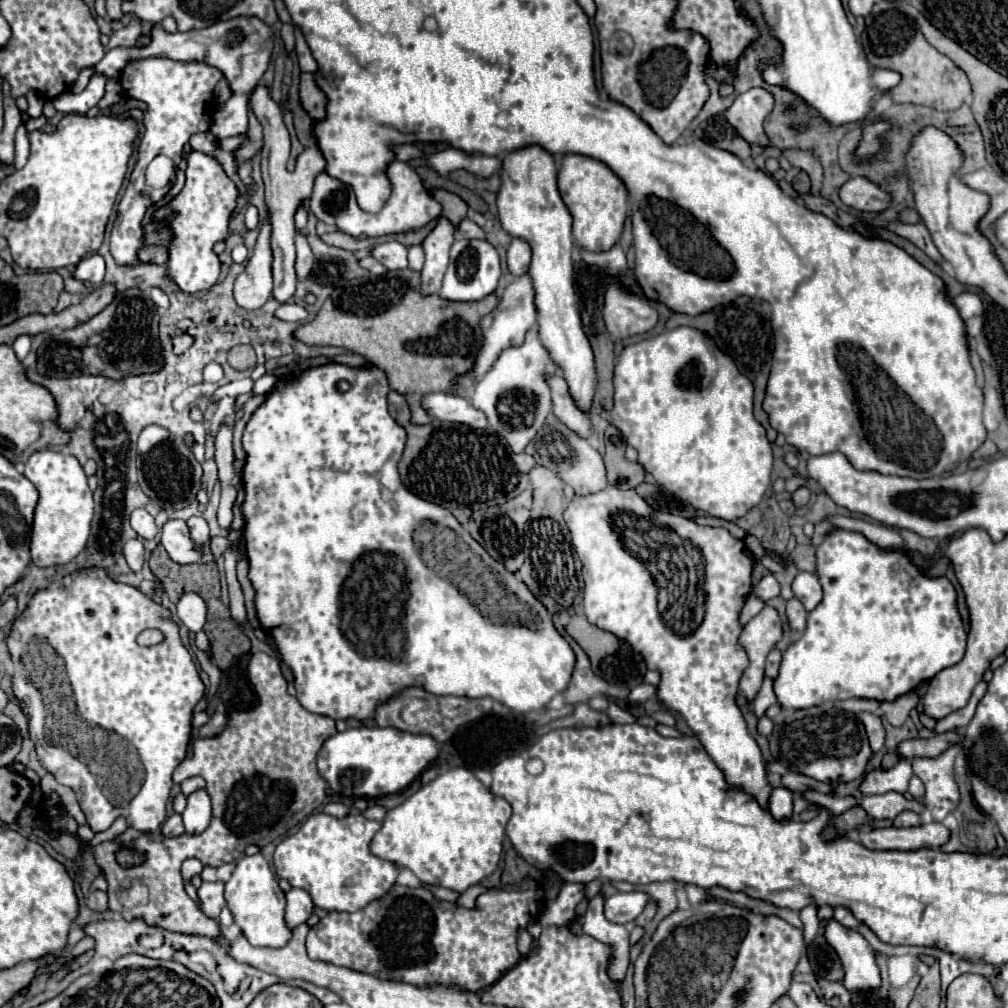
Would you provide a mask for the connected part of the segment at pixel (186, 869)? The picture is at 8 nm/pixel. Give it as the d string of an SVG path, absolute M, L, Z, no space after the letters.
M187 859L185 863L183 863L183 867L181 867L181 873L183 873L183 879L191 879L193 875L199 875L203 871L203 865L201 865L201 861L197 861L197 859Z

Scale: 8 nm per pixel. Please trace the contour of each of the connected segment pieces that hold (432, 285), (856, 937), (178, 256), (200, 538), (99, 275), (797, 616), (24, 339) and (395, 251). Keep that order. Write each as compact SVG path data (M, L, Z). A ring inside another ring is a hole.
M439 217L433 231L423 241L423 251L425 251L425 265L421 271L423 295L441 291L443 275L445 275L447 263L449 263L449 249L451 249L451 243L455 241L455 233L457 233L457 229L451 227L451 223L447 223L447 219Z
M831 919L825 929L825 939L837 951L843 963L843 985L849 991L867 991L881 987L881 975L875 963L875 953L857 931L847 929Z
M191 151L187 155L185 187L169 201L169 205L157 207L151 217L155 223L167 223L173 231L173 239L167 245L167 269L207 269L207 289L211 289L221 271L221 261L215 255L213 245L229 237L229 221L237 207L237 199L239 191L215 155Z
M201 515L187 519L187 527L189 527L191 539L195 539L197 547L203 547L209 541L209 527L207 527L207 521Z
M87 255L83 257L73 271L73 277L79 281L89 281L93 285L99 285L105 275L105 261L99 255Z
M789 599L787 603L787 619L789 619L789 625L795 633L803 633L805 631L805 623L807 623L807 611L803 607L803 603L799 603L799 599Z
M27 335L17 337L17 339L15 339L15 343L13 343L13 349L15 349L15 355L23 361L23 359L25 359L25 355L27 355L31 350L31 337Z
M397 241L377 245L375 249L371 249L371 257L375 257L387 269L405 269L407 267L407 247Z

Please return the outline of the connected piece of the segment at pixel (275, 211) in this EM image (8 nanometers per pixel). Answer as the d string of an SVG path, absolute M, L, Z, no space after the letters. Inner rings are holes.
M257 85L255 91L251 93L249 99L249 107L255 113L255 117L259 119L259 123L263 125L263 135L265 135L265 145L261 149L261 173L263 173L263 183L265 183L265 205L269 211L269 219L271 219L271 255L273 255L273 265L271 265L271 275L273 275L273 299L279 303L285 303L291 299L291 295L295 293L295 285L297 285L297 277L295 277L295 223L293 223L293 215L297 205L303 199L311 197L311 187L313 181L295 181L291 177L291 173L287 171L285 163L289 157L289 133L283 125L283 117L281 117L281 109L279 105L273 101L271 91L265 85Z

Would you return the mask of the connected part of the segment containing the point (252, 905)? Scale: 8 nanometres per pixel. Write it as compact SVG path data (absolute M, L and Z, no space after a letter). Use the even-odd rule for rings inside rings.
M261 853L243 857L237 863L231 879L225 883L225 901L251 945L285 947L287 939L291 939L291 929L285 923L285 893L279 889L277 877Z

